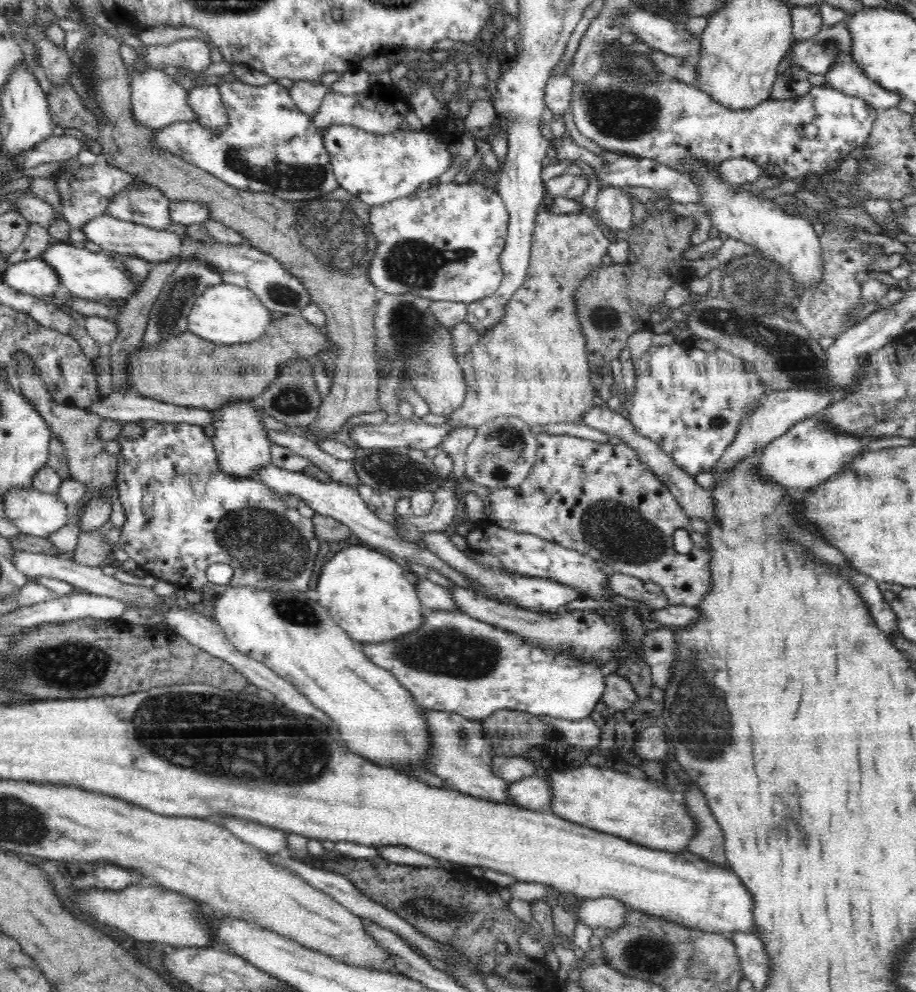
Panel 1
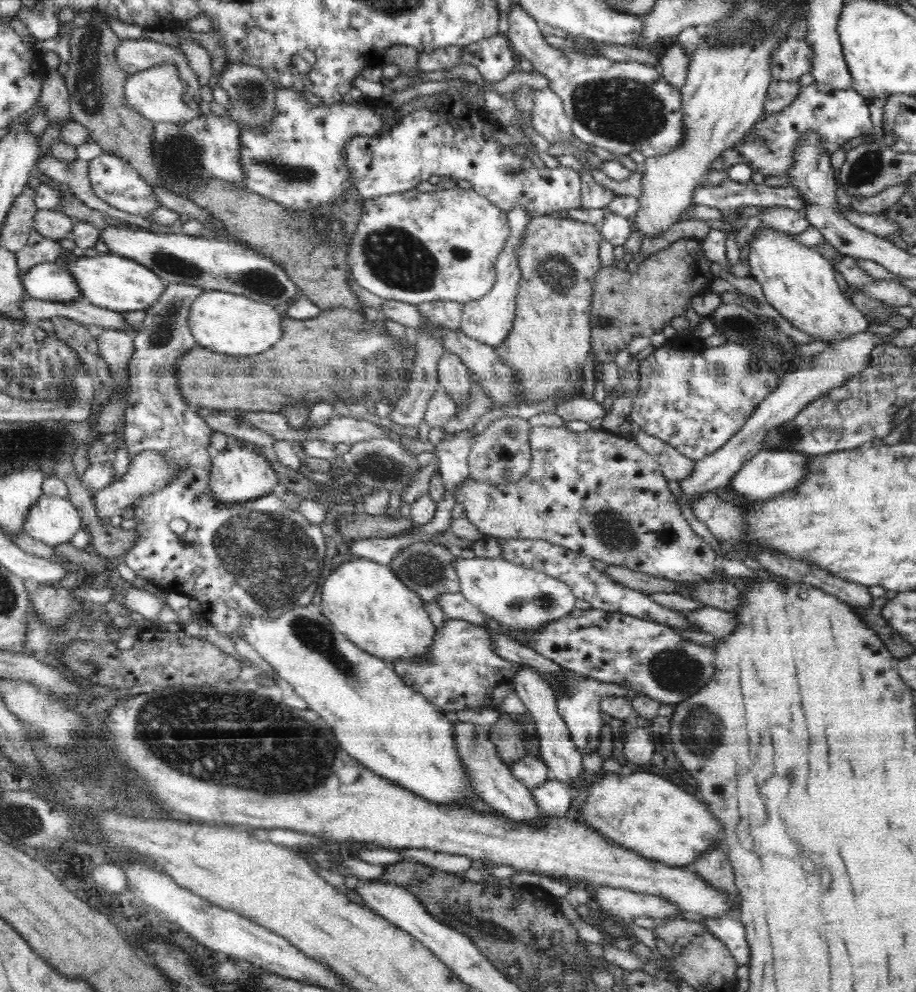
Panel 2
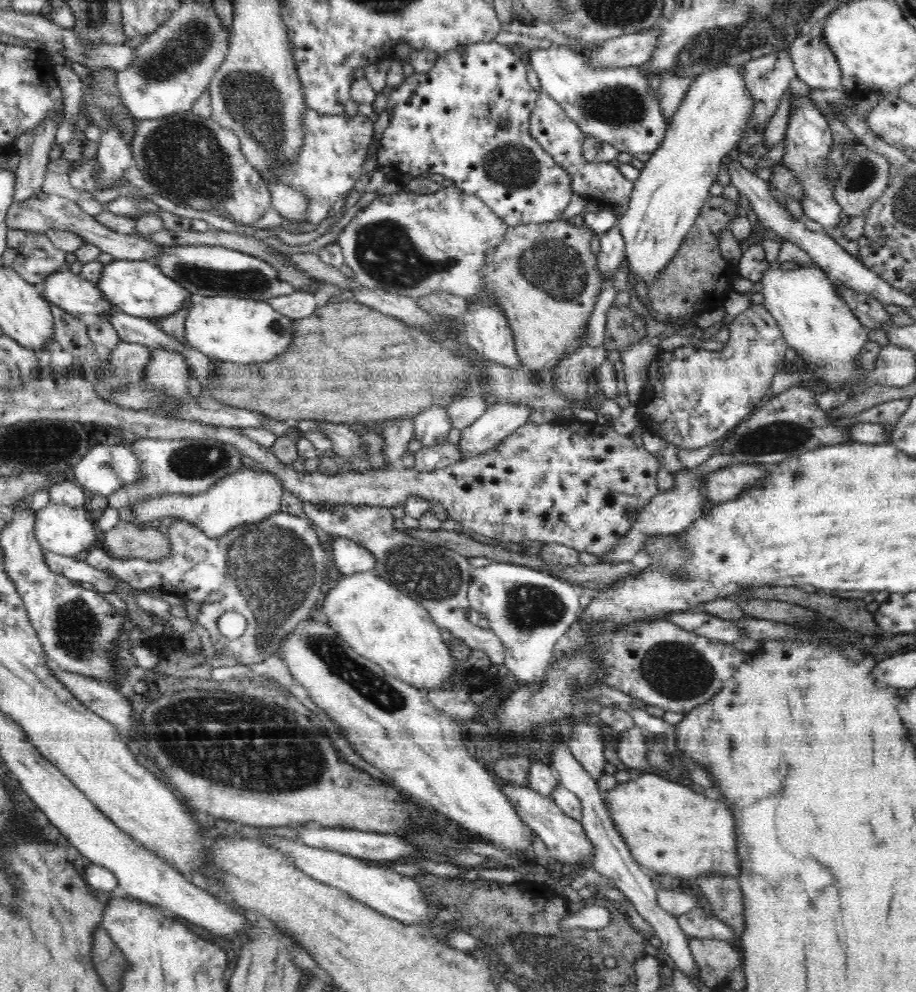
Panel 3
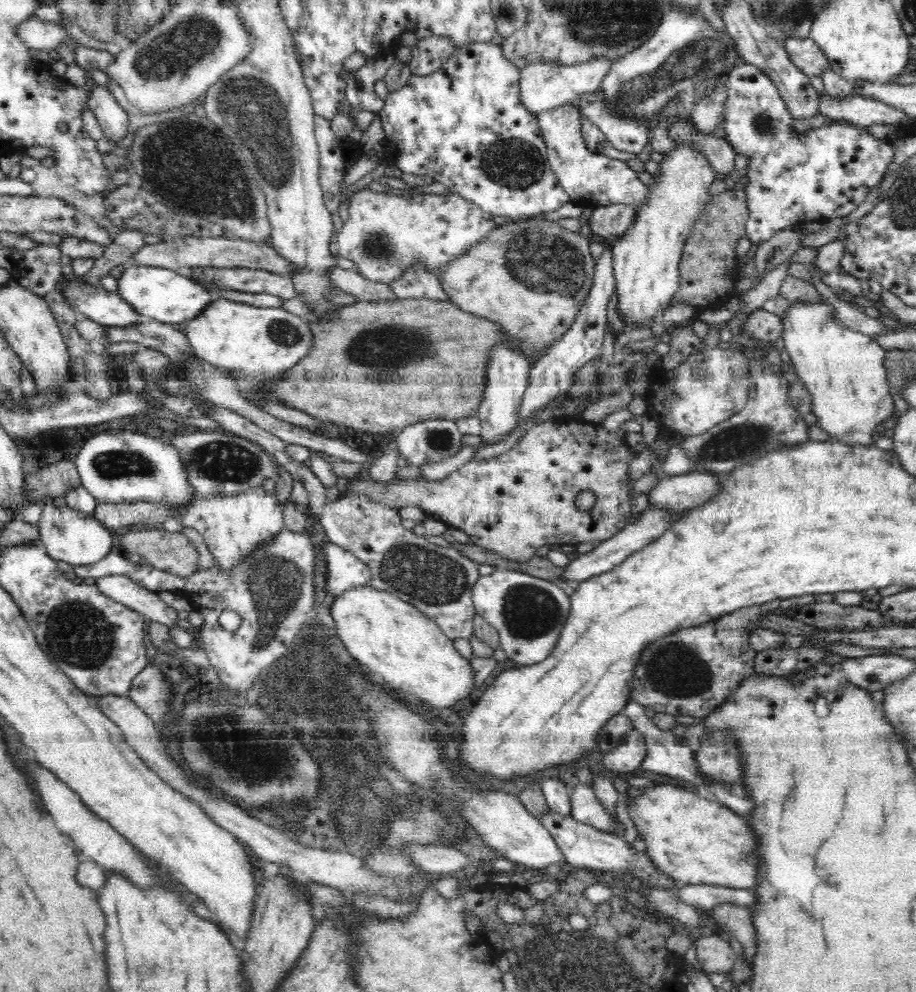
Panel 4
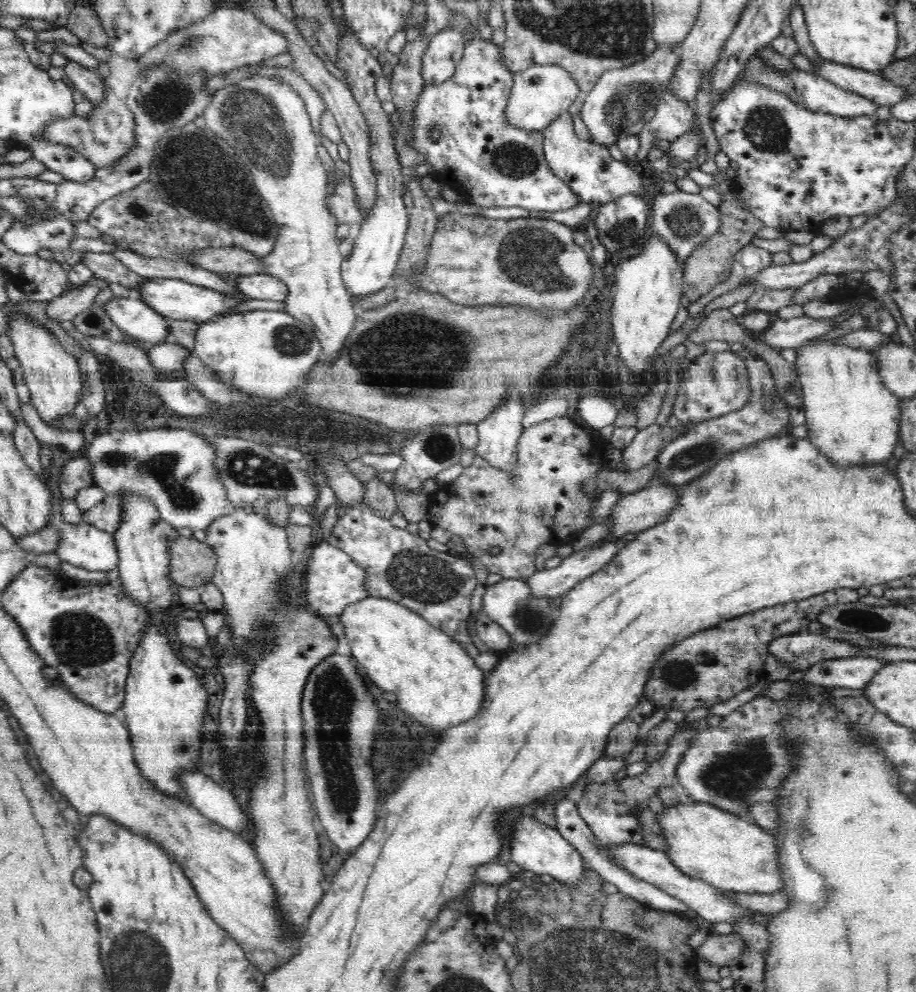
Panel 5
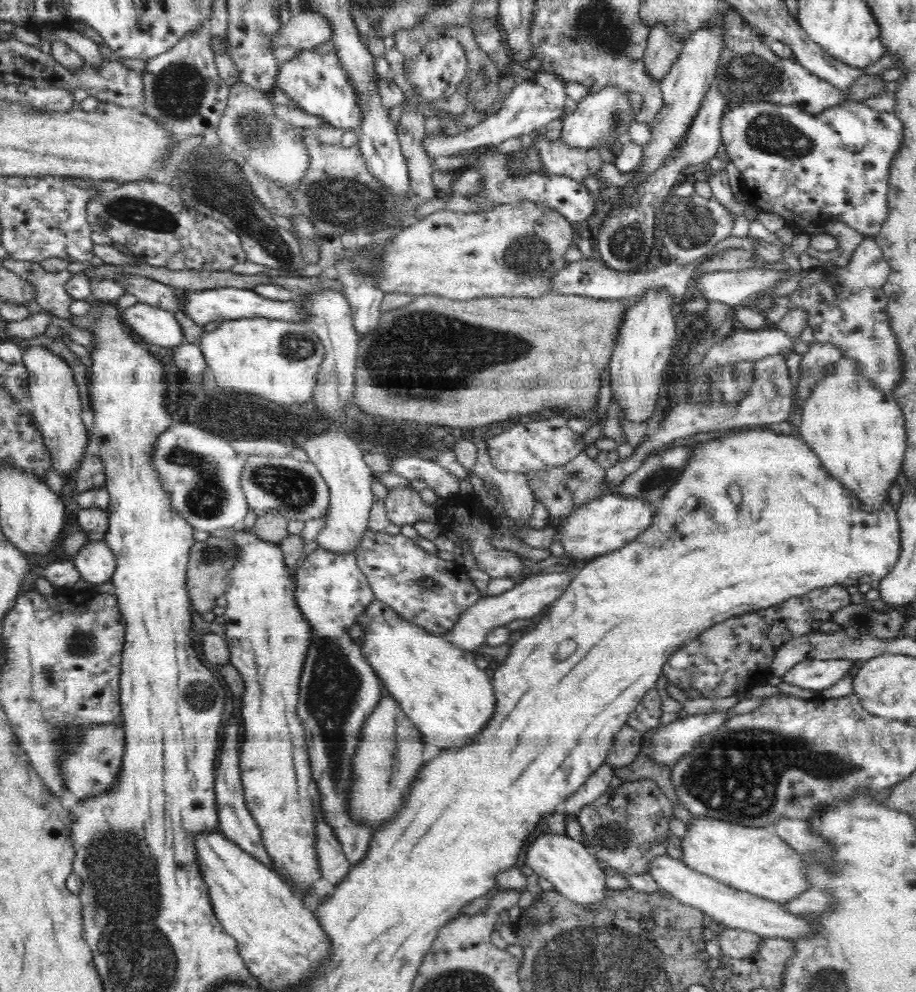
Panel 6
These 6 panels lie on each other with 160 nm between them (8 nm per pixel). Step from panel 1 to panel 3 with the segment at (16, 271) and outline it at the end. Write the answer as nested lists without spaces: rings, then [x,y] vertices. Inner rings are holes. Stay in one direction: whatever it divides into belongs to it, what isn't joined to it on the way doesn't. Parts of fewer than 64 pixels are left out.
[[[67,268],[48,274],[41,285],[44,297],[52,306],[66,310],[74,317],[93,314],[102,318],[117,312],[114,304],[108,303],[102,297],[102,292],[96,284]]]

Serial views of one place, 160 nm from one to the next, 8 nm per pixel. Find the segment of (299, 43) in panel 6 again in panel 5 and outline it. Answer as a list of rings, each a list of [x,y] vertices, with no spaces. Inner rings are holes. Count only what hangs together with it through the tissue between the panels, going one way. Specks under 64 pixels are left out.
[[[218,7],[201,21],[170,33],[164,41],[153,46],[144,56],[136,57],[135,61],[140,70],[156,63],[165,63],[165,66],[173,66],[173,70],[182,70],[185,74],[205,70],[206,74],[216,76],[242,66],[258,65],[267,58],[287,52],[288,47],[287,40],[278,31],[268,28],[252,13],[242,8]]]

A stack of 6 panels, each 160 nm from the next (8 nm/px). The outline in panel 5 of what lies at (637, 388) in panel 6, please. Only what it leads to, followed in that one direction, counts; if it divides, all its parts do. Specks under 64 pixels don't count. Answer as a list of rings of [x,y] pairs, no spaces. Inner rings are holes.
[[[655,232],[648,235],[648,242],[641,253],[622,259],[613,274],[614,302],[612,302],[611,324],[616,344],[624,362],[634,372],[648,370],[648,360],[656,356],[656,348],[670,334],[670,325],[676,318],[683,296],[683,269],[676,253],[672,253]]]

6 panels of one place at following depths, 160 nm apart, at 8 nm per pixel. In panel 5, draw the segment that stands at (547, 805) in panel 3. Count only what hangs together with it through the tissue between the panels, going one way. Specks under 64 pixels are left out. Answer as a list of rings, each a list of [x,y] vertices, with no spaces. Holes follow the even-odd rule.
[[[614,845],[612,848],[605,849],[613,856],[613,861],[625,868],[628,872],[632,872],[634,876],[644,879],[646,882],[661,888],[666,894],[686,903],[690,911],[693,911],[700,917],[710,921],[713,924],[726,923],[729,925],[734,922],[755,922],[758,925],[768,925],[771,916],[762,914],[756,910],[746,910],[741,903],[732,897],[732,892],[721,890],[716,886],[710,886],[710,883],[704,882],[700,878],[690,878],[688,874],[684,874],[674,863],[666,856],[663,850],[656,850],[646,845]]]

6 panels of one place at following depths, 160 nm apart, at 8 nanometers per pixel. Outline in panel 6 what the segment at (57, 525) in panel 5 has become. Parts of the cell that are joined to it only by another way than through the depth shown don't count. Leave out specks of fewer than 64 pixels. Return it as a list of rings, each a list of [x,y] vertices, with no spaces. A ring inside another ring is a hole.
[[[105,539],[89,540],[87,545],[72,555],[72,560],[81,578],[89,582],[91,588],[110,581],[117,567],[116,557]]]

